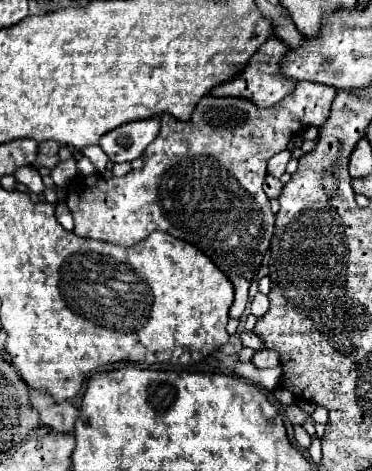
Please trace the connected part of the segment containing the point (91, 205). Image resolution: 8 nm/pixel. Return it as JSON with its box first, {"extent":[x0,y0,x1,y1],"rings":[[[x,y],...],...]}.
{"extent":[67,81,337,319],"rings":[[[297,81],[297,85],[295,85],[295,89],[293,89],[291,95],[283,97],[277,105],[273,105],[273,107],[263,107],[263,109],[257,107],[255,103],[251,103],[249,99],[241,99],[241,97],[211,97],[211,95],[205,95],[205,97],[201,99],[201,103],[197,105],[197,109],[195,109],[195,115],[199,115],[197,111],[203,111],[203,115],[201,115],[203,123],[201,123],[201,125],[197,125],[193,119],[189,119],[187,123],[185,123],[185,121],[177,121],[177,119],[173,119],[169,113],[163,113],[163,115],[161,115],[161,131],[159,131],[159,137],[147,147],[145,157],[143,157],[145,165],[143,165],[141,169],[131,169],[127,175],[111,177],[111,179],[107,179],[107,177],[103,177],[103,175],[99,175],[99,173],[93,173],[93,175],[87,175],[87,177],[85,177],[85,175],[77,175],[77,177],[71,181],[71,185],[67,187],[67,207],[71,209],[73,219],[75,219],[75,229],[73,229],[73,233],[79,235],[79,237],[101,239],[101,241],[117,243],[117,245],[123,245],[123,247],[131,247],[131,245],[141,243],[141,241],[147,239],[153,231],[159,229],[159,231],[167,231],[167,233],[171,233],[173,237],[179,237],[179,239],[183,239],[183,241],[187,241],[187,243],[191,243],[191,245],[195,245],[197,249],[203,249],[203,253],[209,255],[209,257],[213,259],[213,263],[215,263],[215,265],[229,277],[229,281],[233,283],[233,287],[235,287],[235,303],[233,303],[233,307],[231,307],[231,311],[229,311],[229,317],[239,319],[239,317],[243,315],[243,311],[245,311],[245,305],[247,305],[249,283],[251,283],[251,279],[255,277],[257,267],[259,267],[263,255],[267,253],[269,243],[271,243],[271,235],[273,235],[275,215],[271,213],[269,197],[267,197],[265,191],[263,191],[263,181],[265,181],[265,177],[267,177],[267,161],[269,161],[275,153],[283,151],[283,149],[287,147],[289,139],[291,139],[297,131],[301,131],[301,129],[305,129],[305,127],[311,127],[311,125],[321,127],[321,125],[327,121],[327,117],[331,115],[331,103],[335,101],[335,97],[337,97],[337,89],[335,89],[335,87],[327,87],[327,85],[311,83],[311,81]]]}

